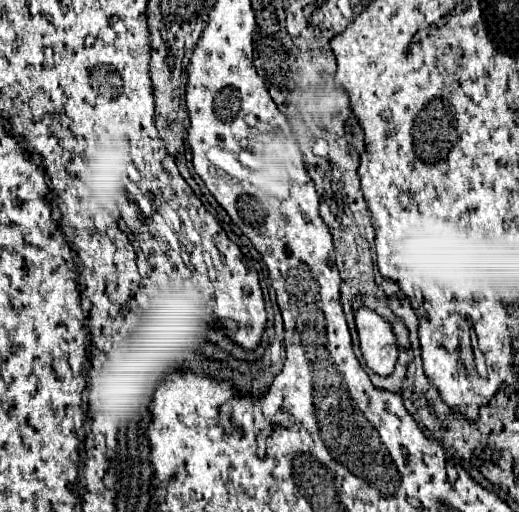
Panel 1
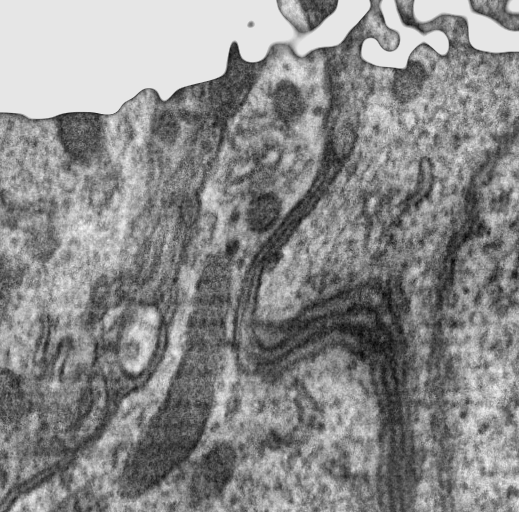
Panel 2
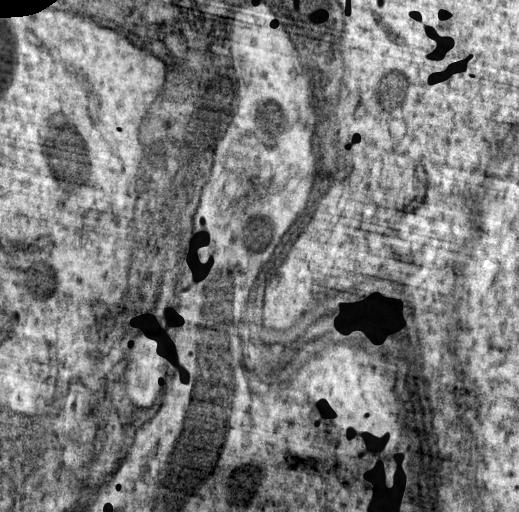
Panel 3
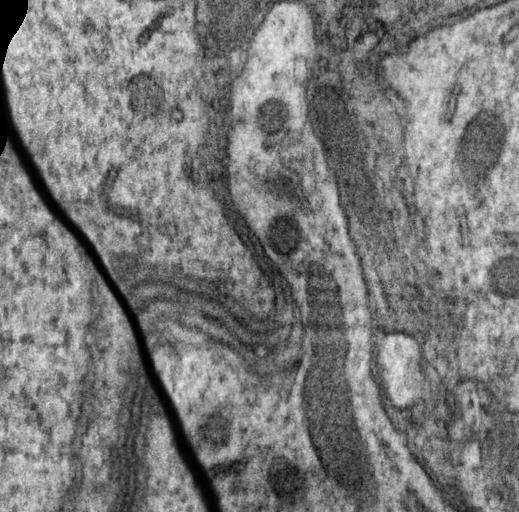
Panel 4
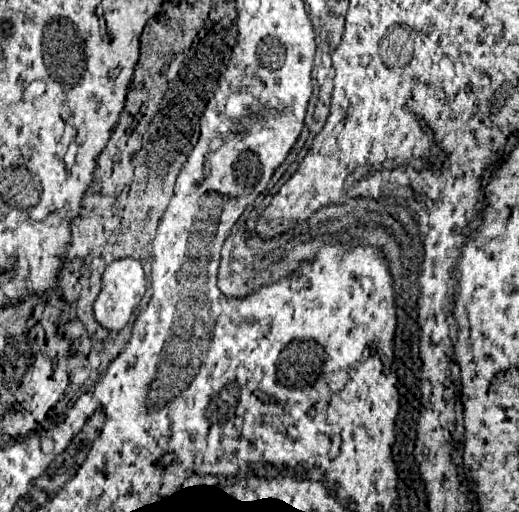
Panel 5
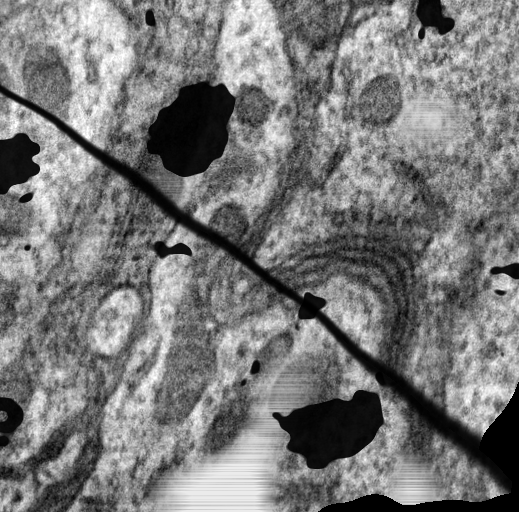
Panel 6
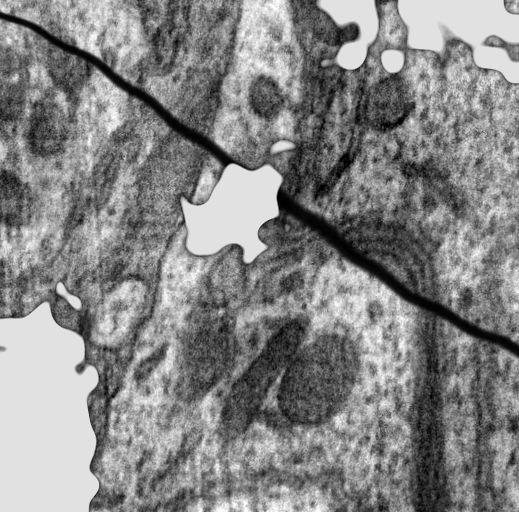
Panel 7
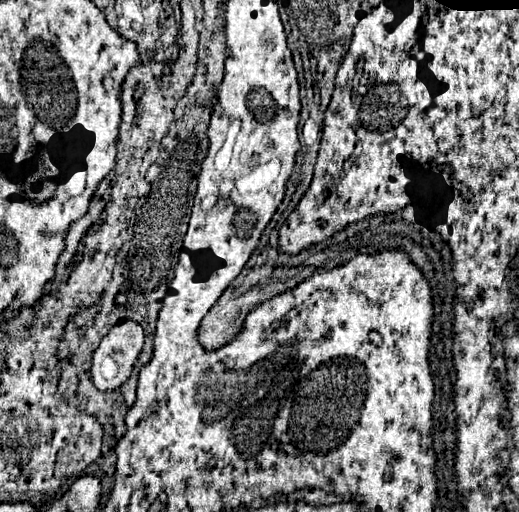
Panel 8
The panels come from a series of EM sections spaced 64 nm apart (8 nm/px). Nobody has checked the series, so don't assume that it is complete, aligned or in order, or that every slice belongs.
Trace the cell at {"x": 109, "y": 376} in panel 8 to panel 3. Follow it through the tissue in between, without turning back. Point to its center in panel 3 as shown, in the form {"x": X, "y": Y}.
{"x": 146, "y": 368}

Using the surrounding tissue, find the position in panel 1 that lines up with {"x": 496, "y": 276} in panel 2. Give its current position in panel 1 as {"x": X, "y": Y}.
{"x": 22, "y": 276}

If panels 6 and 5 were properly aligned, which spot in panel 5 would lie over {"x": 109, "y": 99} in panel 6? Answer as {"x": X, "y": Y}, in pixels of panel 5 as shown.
{"x": 123, "y": 49}

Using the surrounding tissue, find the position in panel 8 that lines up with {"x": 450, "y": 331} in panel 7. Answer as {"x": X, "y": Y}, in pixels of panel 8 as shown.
{"x": 453, "y": 353}

